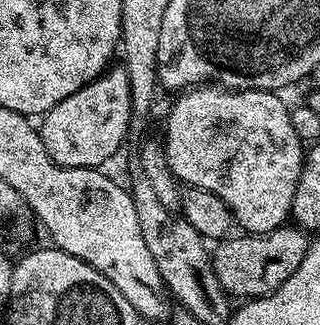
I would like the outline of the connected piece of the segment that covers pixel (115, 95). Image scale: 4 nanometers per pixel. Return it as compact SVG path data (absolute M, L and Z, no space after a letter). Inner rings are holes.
M114 65L93 79L88 85L76 89L64 101L40 119L42 144L53 163L61 167L101 168L122 147L130 135L130 86L125 67Z

